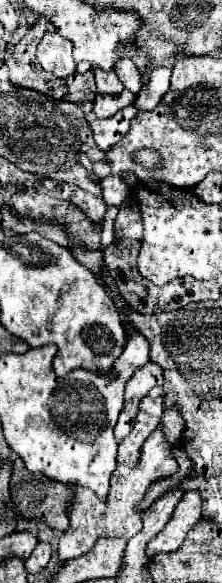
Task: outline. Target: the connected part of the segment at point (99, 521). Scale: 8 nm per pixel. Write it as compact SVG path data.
M159 425L155 429L155 433L151 433L149 439L143 443L141 459L137 461L137 465L123 465L123 463L117 465L115 473L111 475L111 489L109 489L109 497L105 503L99 501L95 497L95 493L91 493L89 489L71 487L75 491L75 505L71 505L69 529L59 539L59 549L57 549L59 559L67 561L67 559L89 553L93 549L93 545L97 543L97 539L101 539L101 537L131 539L143 527L143 519L141 519L143 511L137 511L137 505L143 501L149 487L159 483L165 477L175 475L177 471L179 471L179 465L173 457L171 443L165 437L163 425Z

